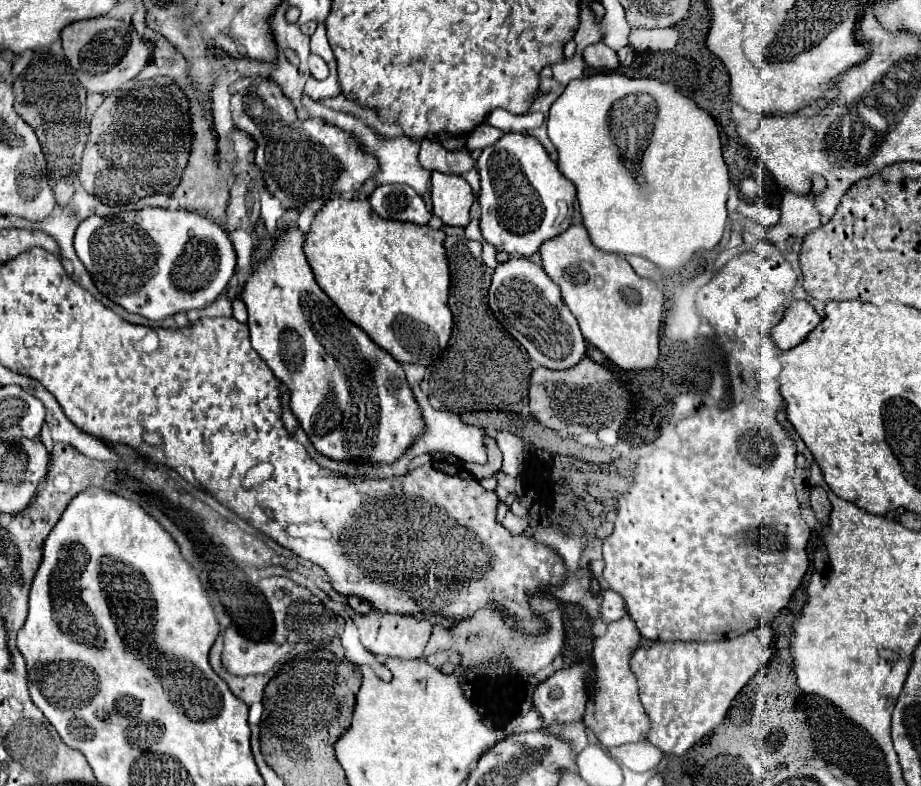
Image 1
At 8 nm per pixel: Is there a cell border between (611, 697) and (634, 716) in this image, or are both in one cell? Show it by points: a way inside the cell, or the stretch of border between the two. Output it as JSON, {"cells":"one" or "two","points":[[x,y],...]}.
{"cells":"one","points":[[626,704]]}

